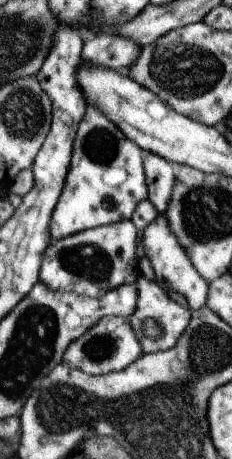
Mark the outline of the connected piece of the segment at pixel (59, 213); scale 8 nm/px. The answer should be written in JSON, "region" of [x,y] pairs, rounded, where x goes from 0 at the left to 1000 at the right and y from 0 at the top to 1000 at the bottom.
{"region":[[[366,229],[366,248],[332,272],[310,318],[280,397],[211,479],[220,532],[366,499],[556,479],[582,449],[634,431],[616,327],[547,305],[409,231]]]}

